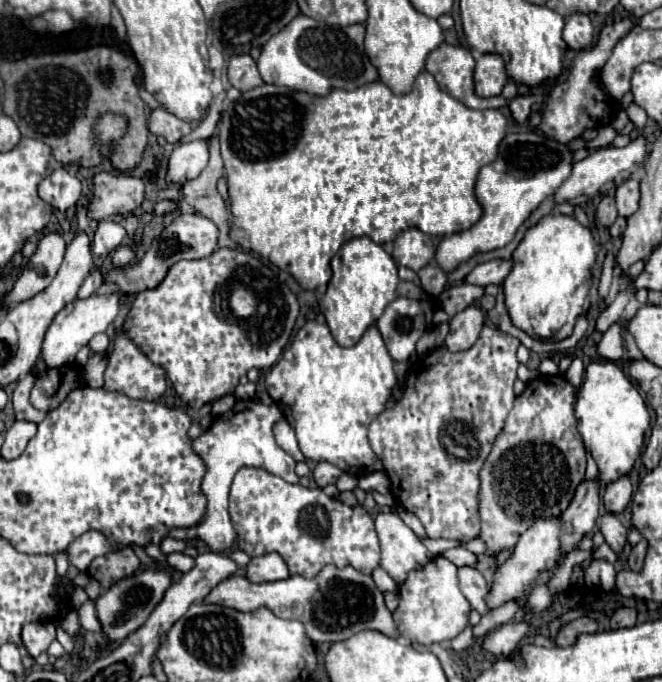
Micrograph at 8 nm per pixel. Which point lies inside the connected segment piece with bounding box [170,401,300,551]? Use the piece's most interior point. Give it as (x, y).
(244, 437)

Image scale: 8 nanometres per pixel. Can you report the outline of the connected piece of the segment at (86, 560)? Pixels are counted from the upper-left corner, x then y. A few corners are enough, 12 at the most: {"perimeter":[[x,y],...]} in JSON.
{"perimeter":[[84,533],[64,551],[78,571],[112,547],[102,533]]}

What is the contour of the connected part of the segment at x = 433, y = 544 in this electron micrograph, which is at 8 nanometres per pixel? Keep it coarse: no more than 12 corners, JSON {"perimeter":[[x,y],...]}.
{"perimeter":[[426,539],[424,545],[432,555],[464,545],[456,539]]}

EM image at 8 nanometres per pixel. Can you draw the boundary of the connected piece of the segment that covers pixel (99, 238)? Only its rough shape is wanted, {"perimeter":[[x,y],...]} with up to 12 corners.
{"perimeter":[[112,219],[100,221],[92,241],[94,257],[112,253],[126,231]]}

